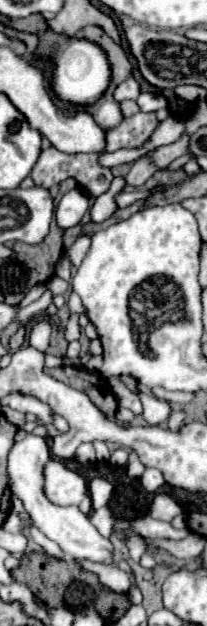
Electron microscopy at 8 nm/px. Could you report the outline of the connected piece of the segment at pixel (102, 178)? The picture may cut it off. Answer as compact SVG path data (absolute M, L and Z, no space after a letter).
M56 148L42 150L30 176L42 188L74 178L90 196L100 196L112 182L112 172L98 164L98 154L66 154Z

